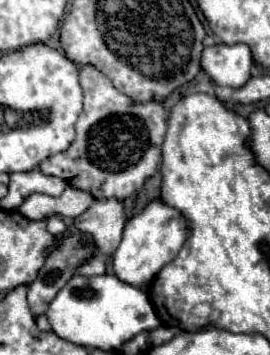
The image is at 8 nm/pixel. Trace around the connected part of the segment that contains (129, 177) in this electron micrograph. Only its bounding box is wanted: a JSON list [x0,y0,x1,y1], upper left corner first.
[39,66,167,200]

